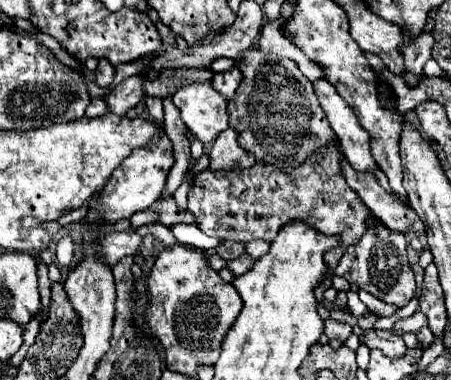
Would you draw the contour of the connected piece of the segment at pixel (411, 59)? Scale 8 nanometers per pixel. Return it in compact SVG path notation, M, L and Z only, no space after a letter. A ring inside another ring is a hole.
M423 31L423 35L419 35L419 39L411 39L411 43L407 47L403 47L405 69L407 69L403 79L409 87L415 87L417 81L421 79L423 67L431 59L431 49L433 49L433 35L425 33L425 31Z

